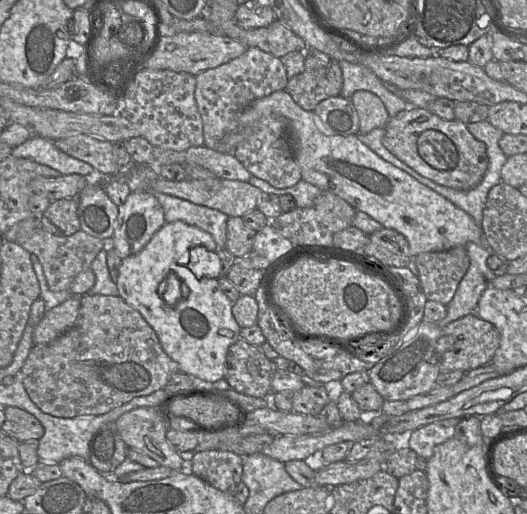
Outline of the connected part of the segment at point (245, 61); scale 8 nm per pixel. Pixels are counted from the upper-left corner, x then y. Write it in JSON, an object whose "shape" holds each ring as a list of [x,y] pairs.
{"shape":[[[249,47],[241,56],[198,74],[196,76],[195,99],[203,122],[204,146],[217,150],[223,137],[237,128],[238,118],[248,106],[276,91],[285,90],[288,80],[283,61],[257,47]]]}

